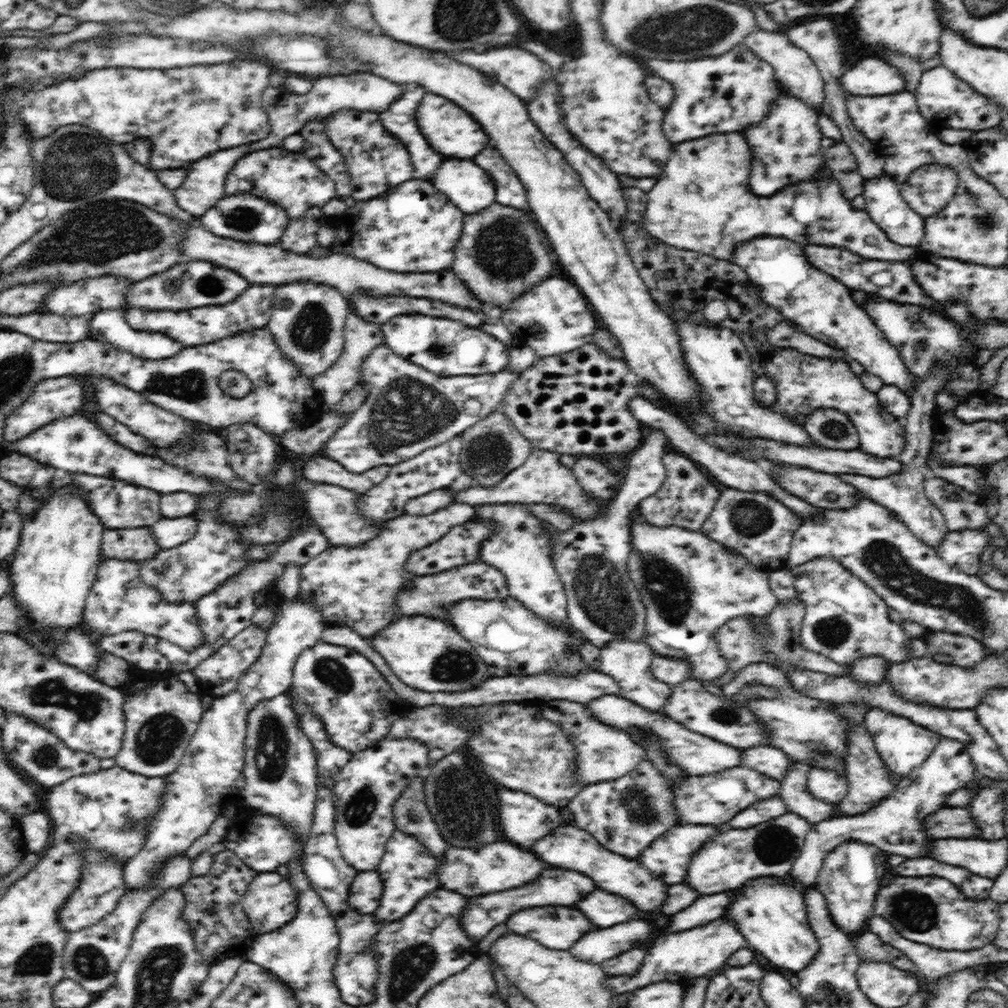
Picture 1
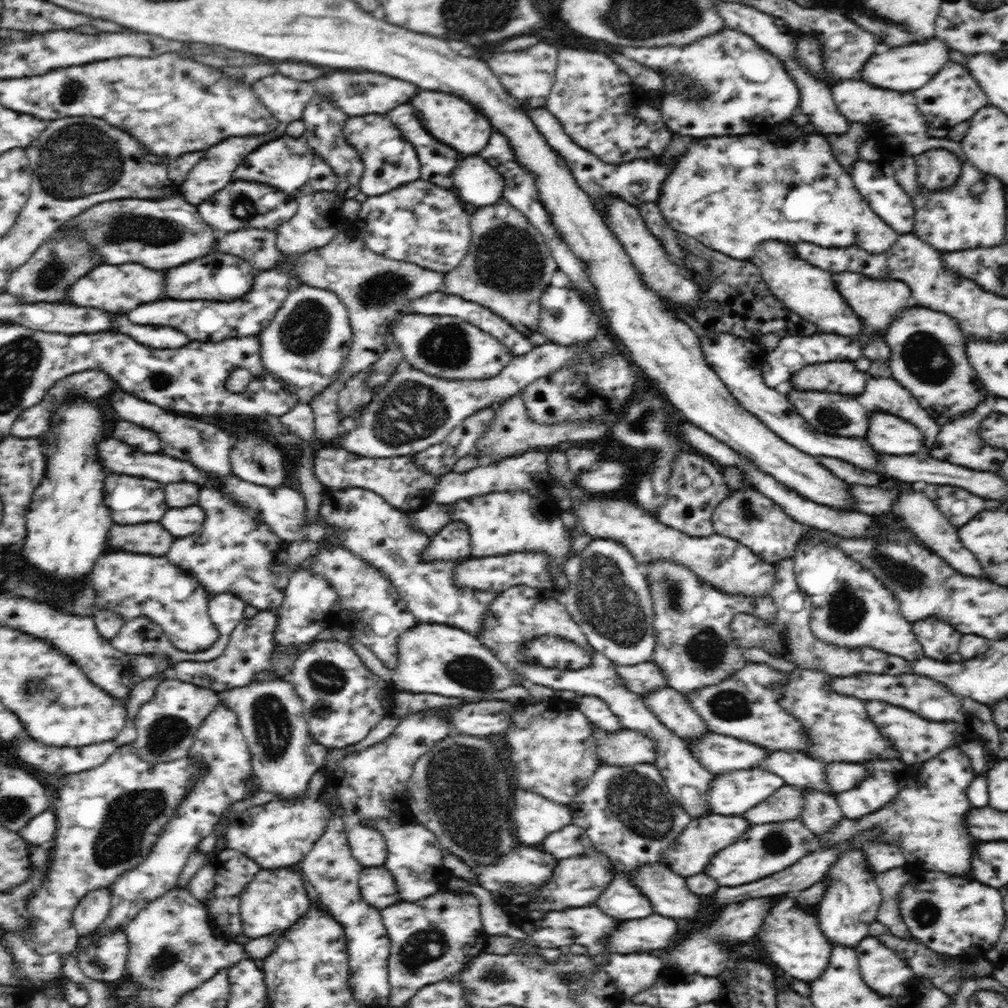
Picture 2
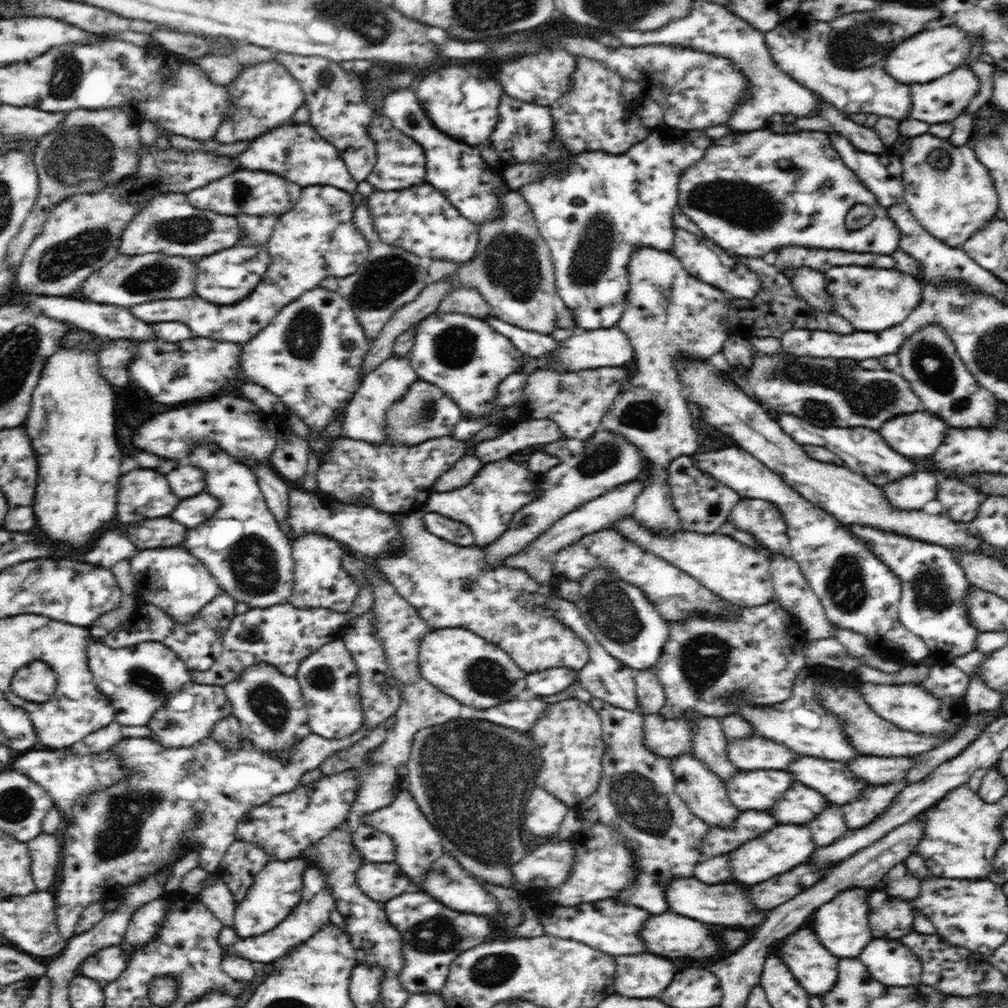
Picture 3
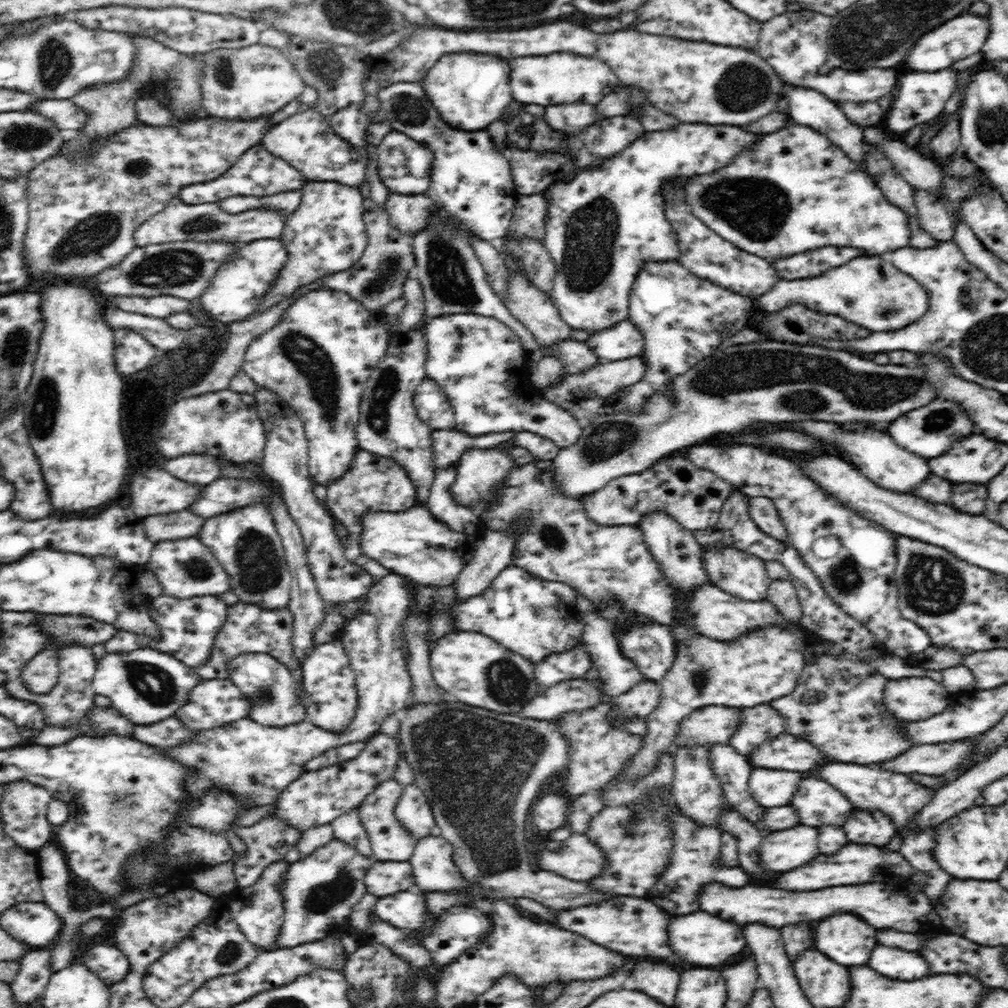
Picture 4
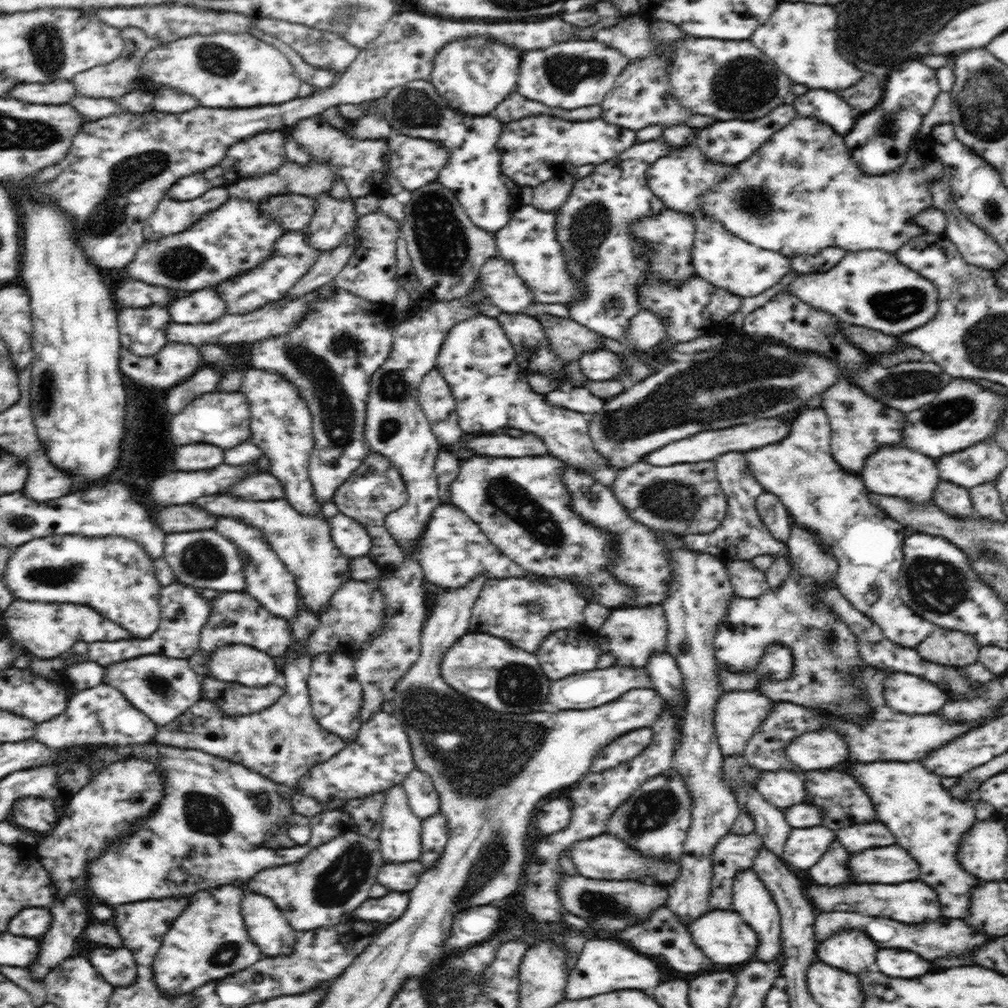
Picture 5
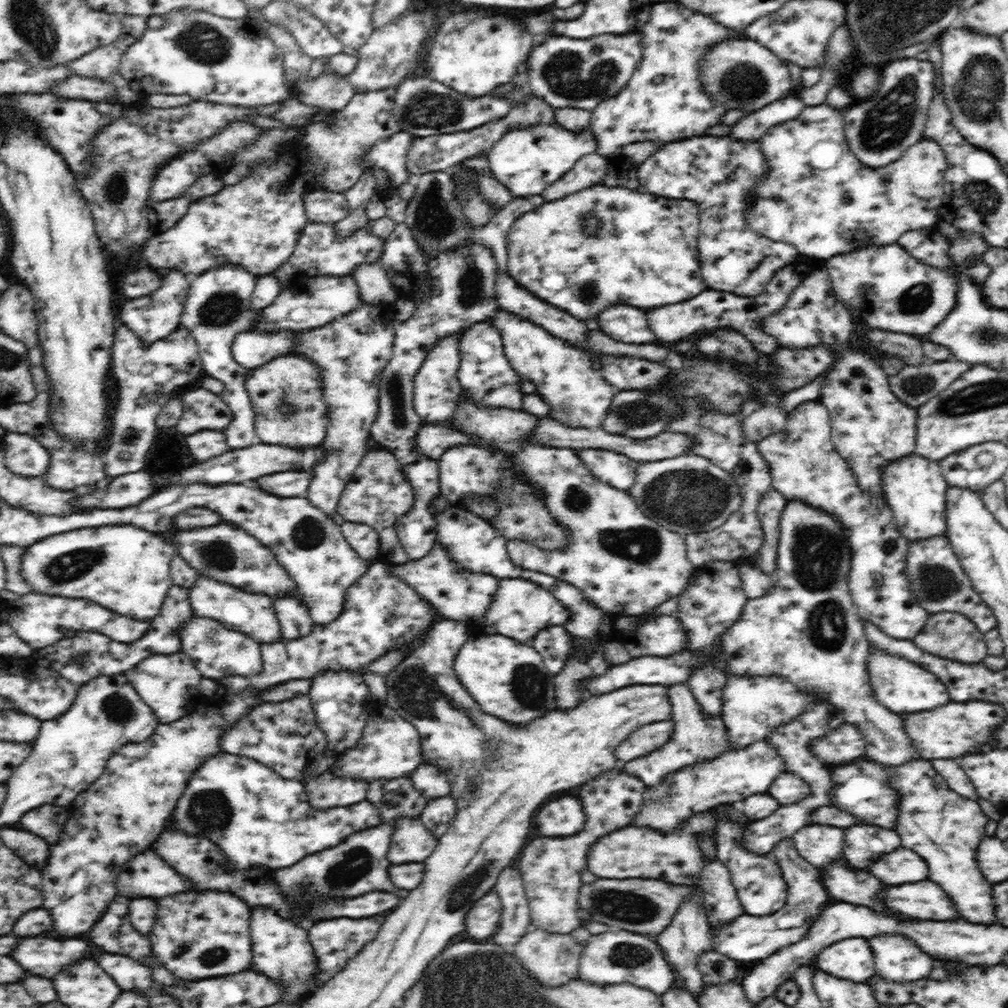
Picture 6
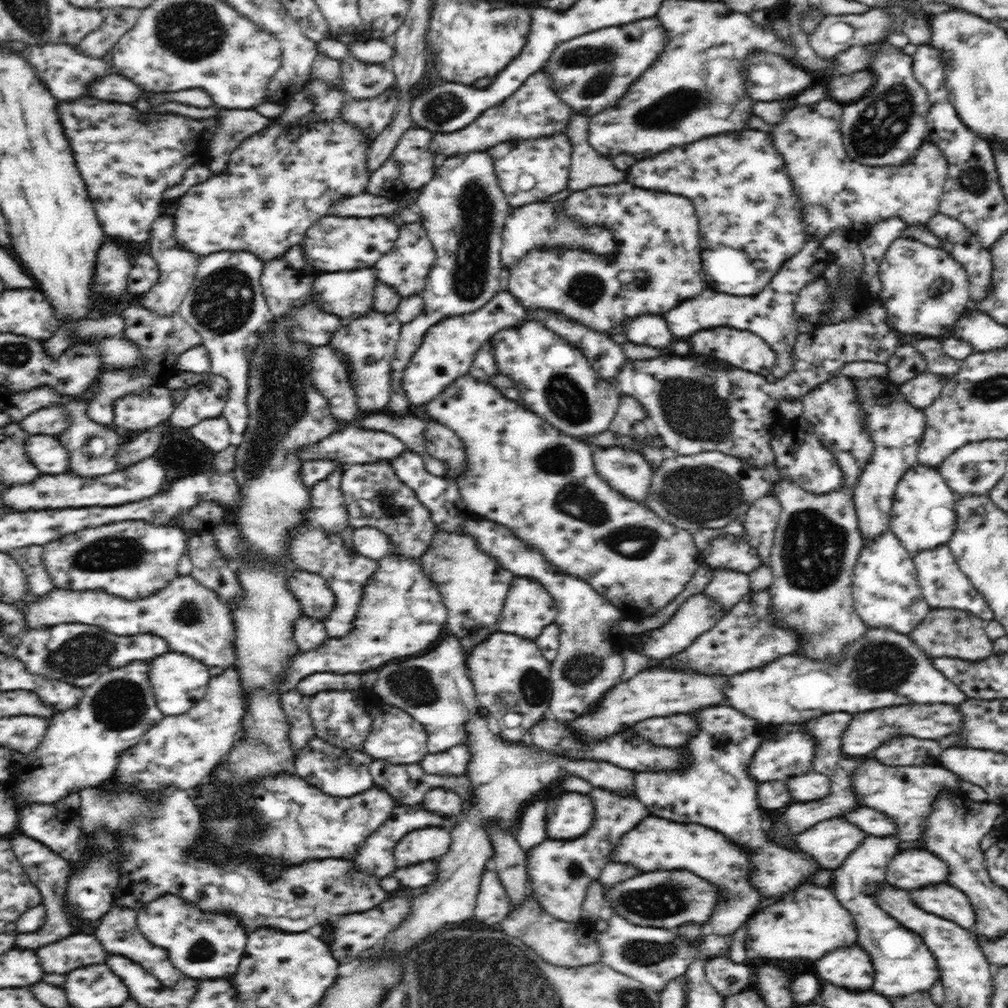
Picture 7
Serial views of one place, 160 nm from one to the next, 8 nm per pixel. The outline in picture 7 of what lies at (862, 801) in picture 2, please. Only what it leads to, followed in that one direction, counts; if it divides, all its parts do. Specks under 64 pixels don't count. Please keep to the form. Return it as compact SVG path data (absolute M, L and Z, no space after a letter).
M866 836L862 844L834 872L834 894L840 900L840 904L846 910L850 910L850 914L856 920L858 942L870 954L874 970L876 970L874 974L876 982L872 990L876 990L882 996L904 996L912 992L928 991L936 980L940 980L936 959L924 946L922 938L902 928L894 918L890 918L882 908L878 908L874 902L876 894L864 894L864 892L876 892L878 884L884 882L886 866L890 858L898 852L898 844L900 840L894 836L884 836L884 838Z

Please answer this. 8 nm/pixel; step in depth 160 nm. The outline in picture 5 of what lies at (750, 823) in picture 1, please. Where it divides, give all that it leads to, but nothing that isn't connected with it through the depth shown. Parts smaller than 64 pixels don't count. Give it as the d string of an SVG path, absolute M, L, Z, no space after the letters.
M837 767L826 770L806 771L804 776L805 794L808 794L809 802L822 811L821 825L836 832L856 823L877 820L872 801L870 798L866 798L866 791L861 787L861 784L858 784L846 772L849 772L849 770Z

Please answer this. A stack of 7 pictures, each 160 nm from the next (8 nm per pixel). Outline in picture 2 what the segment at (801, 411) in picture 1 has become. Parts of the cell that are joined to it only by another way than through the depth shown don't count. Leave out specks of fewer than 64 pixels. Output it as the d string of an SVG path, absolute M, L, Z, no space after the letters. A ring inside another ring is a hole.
M853 361L809 364L789 377L787 389L822 391L838 395L862 395L868 374L858 370ZM882 412L870 416L865 439L878 455L893 456L917 454L926 442L918 427L898 416Z

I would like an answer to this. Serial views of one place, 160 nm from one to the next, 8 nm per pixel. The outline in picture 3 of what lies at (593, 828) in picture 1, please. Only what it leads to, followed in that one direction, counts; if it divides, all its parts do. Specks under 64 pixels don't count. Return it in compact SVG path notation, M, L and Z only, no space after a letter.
M599 698L588 702L599 714L605 751L602 776L596 790L576 805L580 818L603 824L619 832L623 843L636 858L636 880L630 888L616 894L616 900L648 910L650 914L668 912L664 888L670 878L692 878L696 865L703 862L700 852L709 824L690 812L678 796L671 769L671 757L658 757L643 743L643 714L616 708Z

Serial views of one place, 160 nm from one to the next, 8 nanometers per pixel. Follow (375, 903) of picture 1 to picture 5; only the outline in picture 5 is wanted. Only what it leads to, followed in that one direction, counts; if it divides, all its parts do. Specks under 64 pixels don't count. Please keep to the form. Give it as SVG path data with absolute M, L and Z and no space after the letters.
M418 861L386 863L386 866L380 868L376 883L386 887L389 892L410 892L424 872L424 866Z

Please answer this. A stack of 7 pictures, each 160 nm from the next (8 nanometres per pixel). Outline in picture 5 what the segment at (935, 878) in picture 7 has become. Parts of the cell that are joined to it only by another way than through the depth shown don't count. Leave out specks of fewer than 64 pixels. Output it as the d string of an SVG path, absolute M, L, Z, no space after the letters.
M897 844L850 854L848 870L854 882L900 884L918 878L918 862Z

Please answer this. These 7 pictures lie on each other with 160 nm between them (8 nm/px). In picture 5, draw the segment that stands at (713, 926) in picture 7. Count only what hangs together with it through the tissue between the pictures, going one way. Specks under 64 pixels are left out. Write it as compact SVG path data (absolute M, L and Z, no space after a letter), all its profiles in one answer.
M604 833L578 841L573 844L569 852L572 862L578 868L578 875L598 881L637 881L640 876L647 876L657 883L669 884L674 882L680 874L680 860L678 863L672 863L665 856L660 861L648 859L639 850L626 846L625 842L618 840L613 834Z

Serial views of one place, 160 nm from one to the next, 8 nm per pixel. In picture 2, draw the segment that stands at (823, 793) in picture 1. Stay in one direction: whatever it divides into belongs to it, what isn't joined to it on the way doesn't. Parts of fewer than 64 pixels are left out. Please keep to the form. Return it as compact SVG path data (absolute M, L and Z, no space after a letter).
M833 762L826 765L825 780L831 792L850 791L871 772L860 762Z

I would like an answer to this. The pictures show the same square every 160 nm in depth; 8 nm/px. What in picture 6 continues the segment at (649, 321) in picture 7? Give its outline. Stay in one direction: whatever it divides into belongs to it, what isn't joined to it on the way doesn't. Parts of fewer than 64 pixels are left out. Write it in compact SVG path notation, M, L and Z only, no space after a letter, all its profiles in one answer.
M626 303L611 304L595 316L598 328L618 342L654 344L661 342L653 336L644 310Z

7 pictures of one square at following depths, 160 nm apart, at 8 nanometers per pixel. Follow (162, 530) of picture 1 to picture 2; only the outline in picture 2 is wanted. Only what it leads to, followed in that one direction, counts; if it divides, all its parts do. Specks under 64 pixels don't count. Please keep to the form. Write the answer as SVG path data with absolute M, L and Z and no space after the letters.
M198 505L190 508L170 508L160 524L176 539L196 533L206 518L204 512Z

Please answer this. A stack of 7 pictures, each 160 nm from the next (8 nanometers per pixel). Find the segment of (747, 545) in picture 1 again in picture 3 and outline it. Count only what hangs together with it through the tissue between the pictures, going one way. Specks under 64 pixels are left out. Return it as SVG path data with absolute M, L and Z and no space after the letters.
M741 498L730 511L729 522L752 535L759 546L787 552L787 521L769 500Z

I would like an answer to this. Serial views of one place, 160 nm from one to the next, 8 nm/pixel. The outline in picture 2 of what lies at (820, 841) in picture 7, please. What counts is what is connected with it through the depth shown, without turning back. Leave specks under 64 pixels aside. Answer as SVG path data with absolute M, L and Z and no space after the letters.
M800 820L774 821L750 825L733 843L712 857L704 874L714 878L718 886L740 886L781 872L814 850L814 833Z

